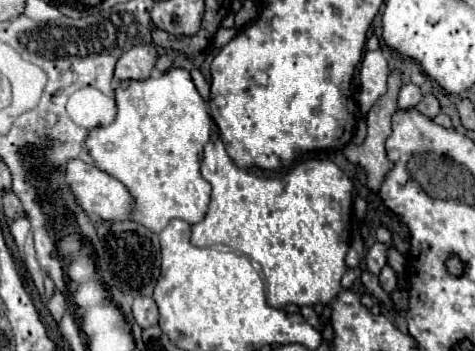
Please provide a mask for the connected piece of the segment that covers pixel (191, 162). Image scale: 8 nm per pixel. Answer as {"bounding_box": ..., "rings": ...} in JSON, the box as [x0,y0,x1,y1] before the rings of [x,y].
{"bounding_box":[85,69,211,233],"rings":[[[153,69],[145,81],[121,81],[121,85],[115,89],[115,103],[115,121],[91,129],[85,139],[85,149],[89,151],[97,169],[121,181],[131,193],[135,201],[131,219],[147,229],[153,229],[153,233],[159,233],[171,219],[183,219],[189,225],[201,221],[207,213],[211,195],[211,185],[201,177],[201,157],[211,135],[211,117],[207,103],[193,85],[191,73],[185,69],[169,69],[165,72]]]}

